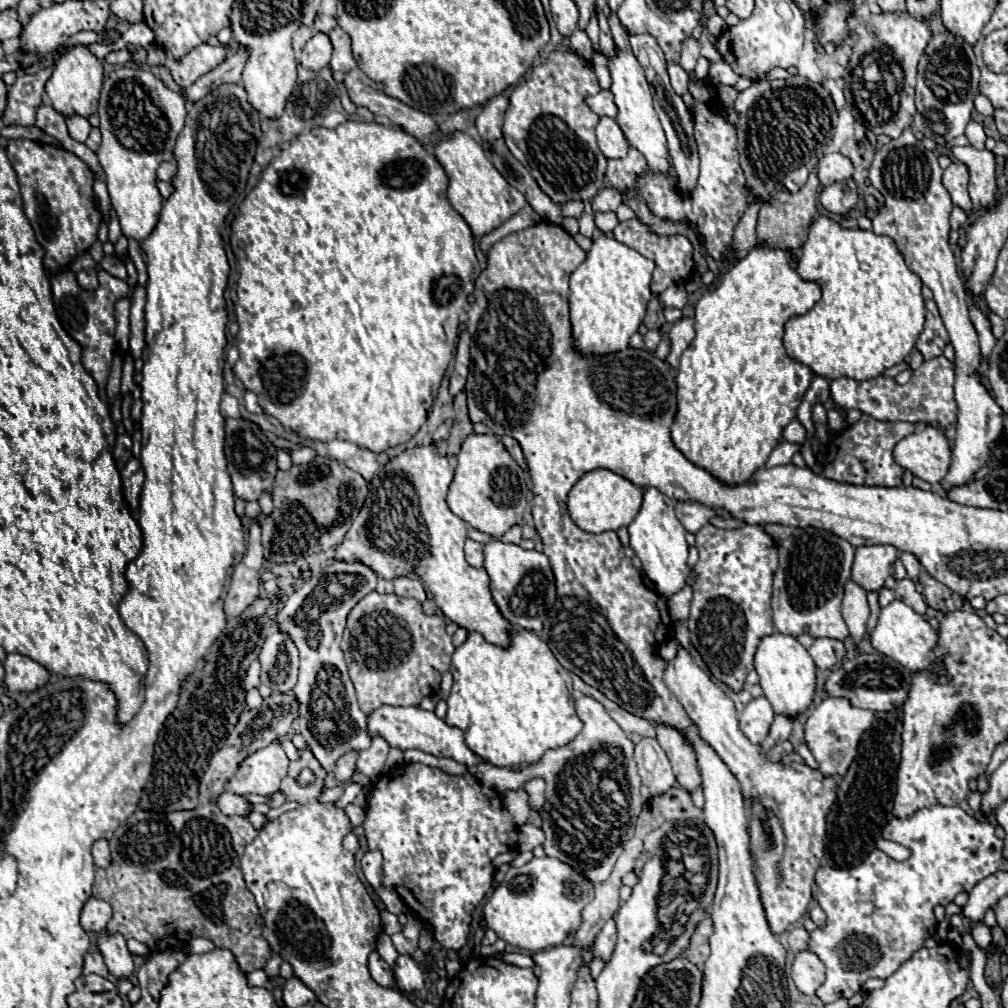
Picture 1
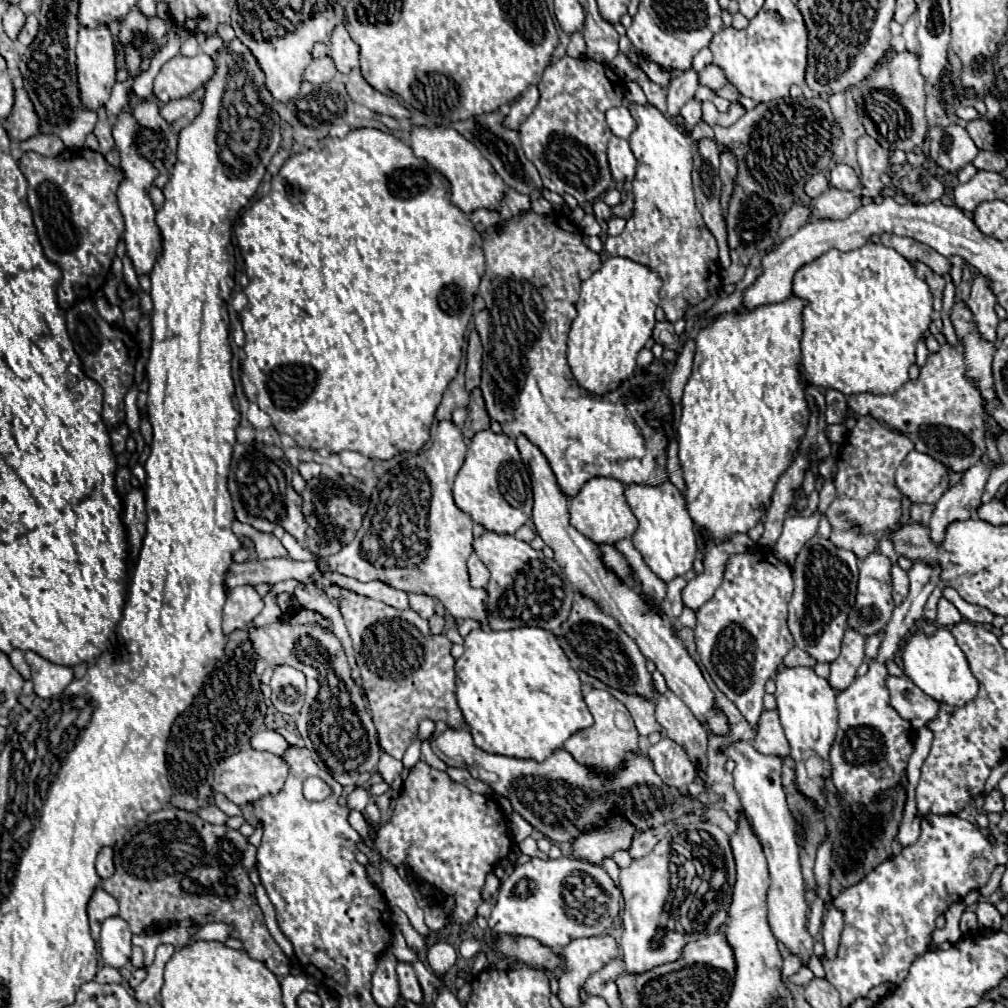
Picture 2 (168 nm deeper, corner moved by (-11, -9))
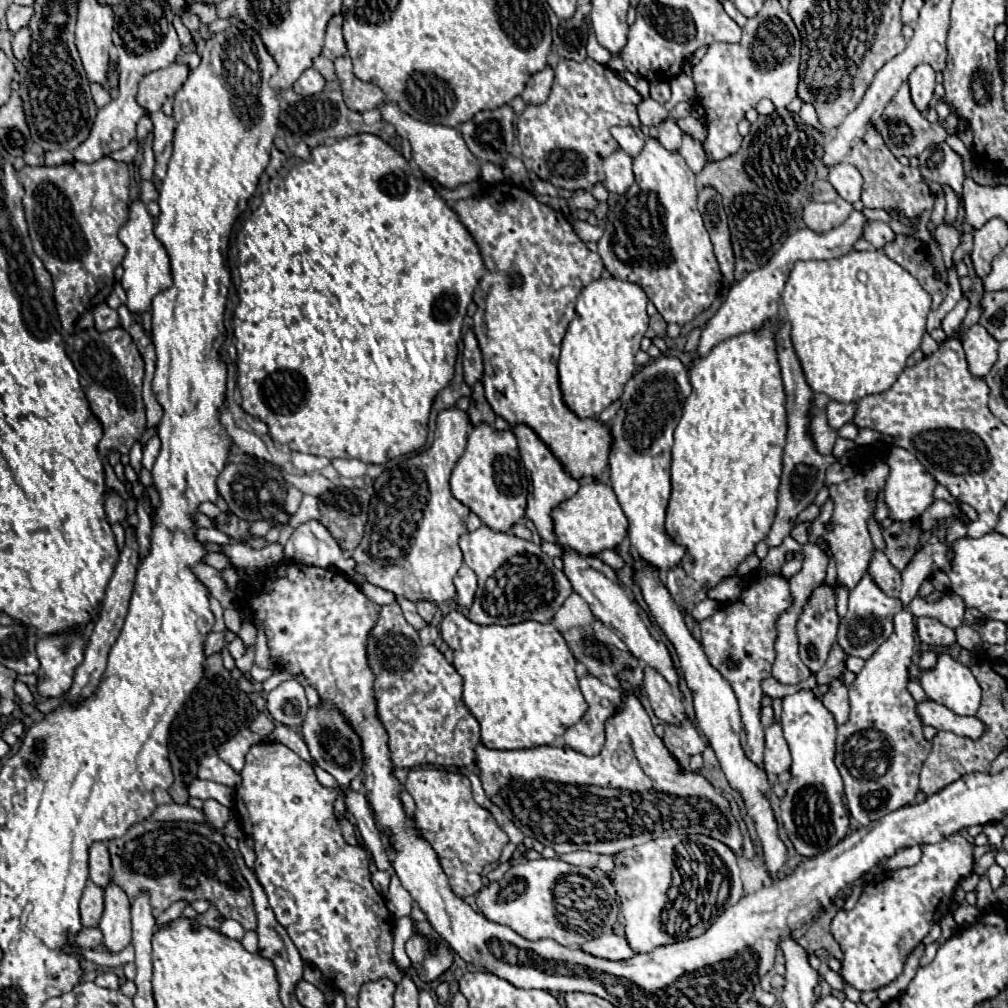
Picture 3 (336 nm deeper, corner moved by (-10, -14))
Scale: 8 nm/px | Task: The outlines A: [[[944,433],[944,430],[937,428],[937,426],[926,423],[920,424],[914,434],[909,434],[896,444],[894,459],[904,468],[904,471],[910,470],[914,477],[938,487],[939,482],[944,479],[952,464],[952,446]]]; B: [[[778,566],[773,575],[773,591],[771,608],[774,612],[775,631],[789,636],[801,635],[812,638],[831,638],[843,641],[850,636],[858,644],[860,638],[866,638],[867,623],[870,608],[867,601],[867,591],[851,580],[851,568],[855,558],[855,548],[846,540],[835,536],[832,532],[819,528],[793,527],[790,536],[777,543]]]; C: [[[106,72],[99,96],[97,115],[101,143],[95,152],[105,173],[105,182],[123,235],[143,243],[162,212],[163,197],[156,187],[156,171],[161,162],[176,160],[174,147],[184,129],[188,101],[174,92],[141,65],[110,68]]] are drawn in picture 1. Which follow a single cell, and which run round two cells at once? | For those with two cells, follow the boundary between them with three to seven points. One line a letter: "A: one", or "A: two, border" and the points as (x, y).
A: one
B: two, border (850, 579), (843, 585), (840, 608), (841, 617), (848, 628), (849, 635)
C: one

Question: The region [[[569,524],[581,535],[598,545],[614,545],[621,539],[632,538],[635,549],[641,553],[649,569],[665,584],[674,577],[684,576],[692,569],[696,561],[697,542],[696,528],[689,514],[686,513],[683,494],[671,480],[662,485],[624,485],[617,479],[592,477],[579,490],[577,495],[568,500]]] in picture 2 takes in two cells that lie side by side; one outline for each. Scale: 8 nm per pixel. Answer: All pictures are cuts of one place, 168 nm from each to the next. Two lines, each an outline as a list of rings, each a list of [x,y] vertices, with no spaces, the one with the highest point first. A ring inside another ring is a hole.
[[[592,477],[577,495],[568,500],[569,524],[597,546],[614,545],[621,539],[632,538],[637,531],[638,522],[625,500],[625,486],[617,479]]]
[[[668,480],[656,486],[635,483],[626,485],[624,495],[638,522],[632,543],[641,553],[643,561],[665,584],[674,577],[684,576],[696,561],[698,539],[693,521],[686,513],[681,491]]]

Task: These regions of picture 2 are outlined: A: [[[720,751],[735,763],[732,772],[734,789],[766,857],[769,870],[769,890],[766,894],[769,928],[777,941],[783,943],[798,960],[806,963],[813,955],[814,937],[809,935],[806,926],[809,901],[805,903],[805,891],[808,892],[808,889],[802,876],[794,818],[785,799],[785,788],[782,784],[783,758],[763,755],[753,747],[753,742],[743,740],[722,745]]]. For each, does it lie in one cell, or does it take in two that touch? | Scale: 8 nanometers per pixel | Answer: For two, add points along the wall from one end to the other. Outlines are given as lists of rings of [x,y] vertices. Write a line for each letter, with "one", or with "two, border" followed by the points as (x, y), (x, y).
A: one

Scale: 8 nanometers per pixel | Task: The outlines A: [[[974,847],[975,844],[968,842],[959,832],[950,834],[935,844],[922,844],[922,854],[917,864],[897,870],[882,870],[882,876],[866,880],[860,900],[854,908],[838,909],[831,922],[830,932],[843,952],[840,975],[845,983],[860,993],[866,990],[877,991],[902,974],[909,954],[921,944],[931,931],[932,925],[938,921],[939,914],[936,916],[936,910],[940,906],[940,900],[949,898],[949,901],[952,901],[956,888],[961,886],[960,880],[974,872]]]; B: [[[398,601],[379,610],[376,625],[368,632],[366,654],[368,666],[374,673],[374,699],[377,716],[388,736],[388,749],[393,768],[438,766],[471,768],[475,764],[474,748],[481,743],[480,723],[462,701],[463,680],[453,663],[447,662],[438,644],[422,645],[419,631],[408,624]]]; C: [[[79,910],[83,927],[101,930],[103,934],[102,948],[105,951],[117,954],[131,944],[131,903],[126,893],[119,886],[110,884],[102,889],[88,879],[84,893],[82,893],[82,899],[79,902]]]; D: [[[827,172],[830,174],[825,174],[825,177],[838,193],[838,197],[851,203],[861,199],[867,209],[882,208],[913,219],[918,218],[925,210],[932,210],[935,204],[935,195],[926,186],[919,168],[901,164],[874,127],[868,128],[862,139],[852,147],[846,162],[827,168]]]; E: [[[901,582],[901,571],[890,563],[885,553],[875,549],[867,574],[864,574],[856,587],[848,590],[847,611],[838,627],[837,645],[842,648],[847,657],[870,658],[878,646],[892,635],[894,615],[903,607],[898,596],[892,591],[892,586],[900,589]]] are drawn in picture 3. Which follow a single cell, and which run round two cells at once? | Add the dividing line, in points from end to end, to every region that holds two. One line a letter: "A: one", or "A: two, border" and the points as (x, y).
A: one
B: one
C: two, border (103, 889), (104, 906), (98, 927)
D: two, border (846, 162), (851, 163), (859, 171), (862, 179), (861, 198)
E: two, border (867, 572), (872, 580), (888, 595), (895, 595)

